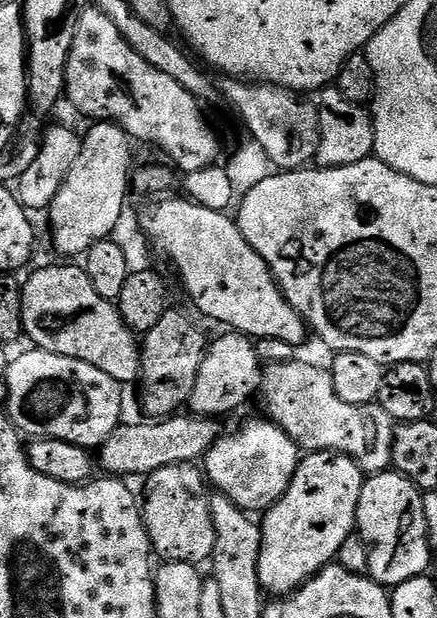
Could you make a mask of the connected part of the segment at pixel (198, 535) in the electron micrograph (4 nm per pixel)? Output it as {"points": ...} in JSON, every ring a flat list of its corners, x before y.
{"points":[[183,462,170,464,166,468,158,468,153,474,147,475,142,494,142,513,144,527,148,530,148,538,152,541,153,551,161,554,164,562,207,563,214,552,214,524,210,516,210,486,199,465]]}

